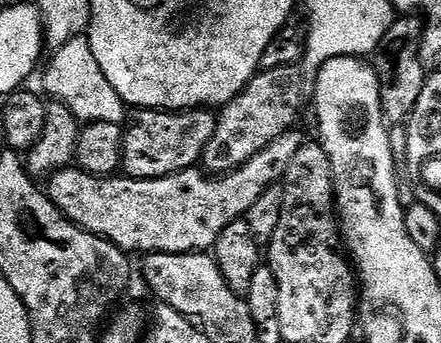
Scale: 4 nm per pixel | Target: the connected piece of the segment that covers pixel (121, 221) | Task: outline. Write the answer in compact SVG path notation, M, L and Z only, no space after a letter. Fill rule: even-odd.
M298 129L288 130L280 137L276 137L276 141L272 141L272 145L268 145L263 151L256 153L256 157L252 157L252 161L248 161L244 166L238 167L235 171L229 171L227 175L221 177L203 173L198 169L191 169L150 180L127 177L101 179L99 175L89 175L81 167L71 165L50 176L44 190L56 205L56 209L60 209L62 214L71 219L76 226L83 227L85 231L99 235L102 239L107 239L109 243L115 243L121 251L127 253L159 251L177 255L202 253L213 248L220 233L224 233L224 229L228 229L228 225L232 225L232 221L246 216L266 189L285 179L288 165L292 165L292 157L296 157L296 149L300 149L303 142L304 136L298 132Z

